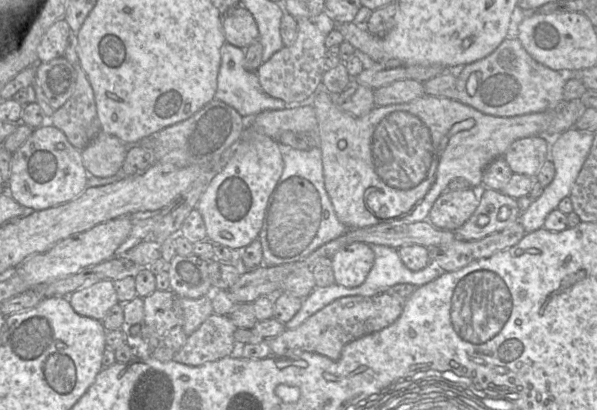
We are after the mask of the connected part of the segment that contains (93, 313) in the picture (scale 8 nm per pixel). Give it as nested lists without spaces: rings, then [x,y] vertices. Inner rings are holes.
[[[100,280],[87,284],[68,297],[73,310],[80,316],[102,321],[118,302],[114,281]]]

